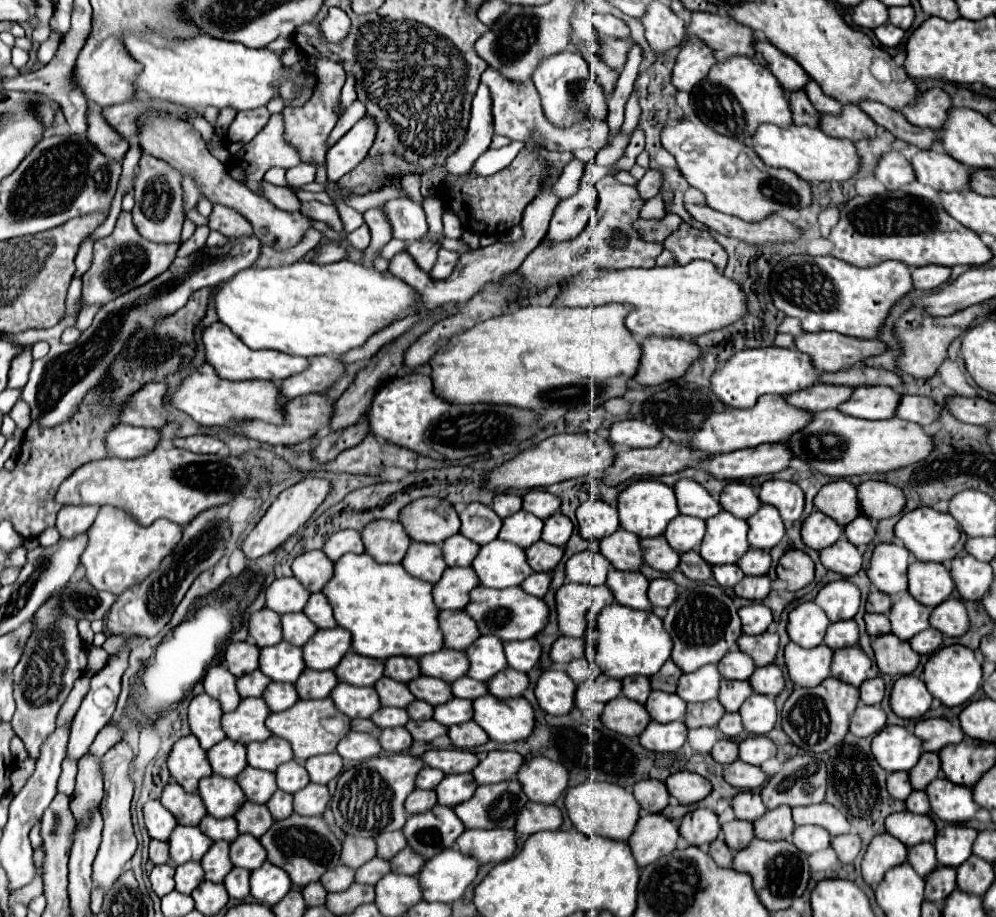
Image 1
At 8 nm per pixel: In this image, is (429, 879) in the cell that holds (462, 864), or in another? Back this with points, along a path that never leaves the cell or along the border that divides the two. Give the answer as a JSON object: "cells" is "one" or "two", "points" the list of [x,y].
{"cells":"one","points":[[439,876]]}

